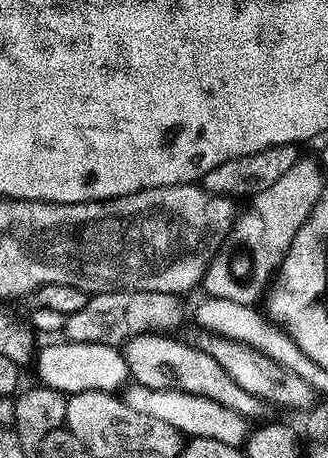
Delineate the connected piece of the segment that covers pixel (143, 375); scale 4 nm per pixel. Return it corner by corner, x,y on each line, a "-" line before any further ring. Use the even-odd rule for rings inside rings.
152,333
150,335
138,335
128,339
122,344
121,352
128,367
129,376
134,382
141,385
149,385
149,389
173,389
193,393
197,397
209,397
217,401
219,405
225,405
227,409
233,409
239,415
244,415
249,421
265,410
262,399
245,393
209,353
201,353
201,349
190,347
182,338
170,339
167,333

